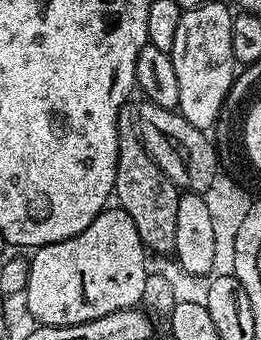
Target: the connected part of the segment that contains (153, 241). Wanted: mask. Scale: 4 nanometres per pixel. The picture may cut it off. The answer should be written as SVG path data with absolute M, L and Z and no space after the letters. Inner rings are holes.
M127 102L119 110L118 124L118 168L116 169L116 189L114 198L119 209L134 220L134 228L138 228L138 236L142 240L145 251L156 254L175 255L176 245L176 213L181 191L165 176L162 168L151 158L140 139L140 114L135 103Z

